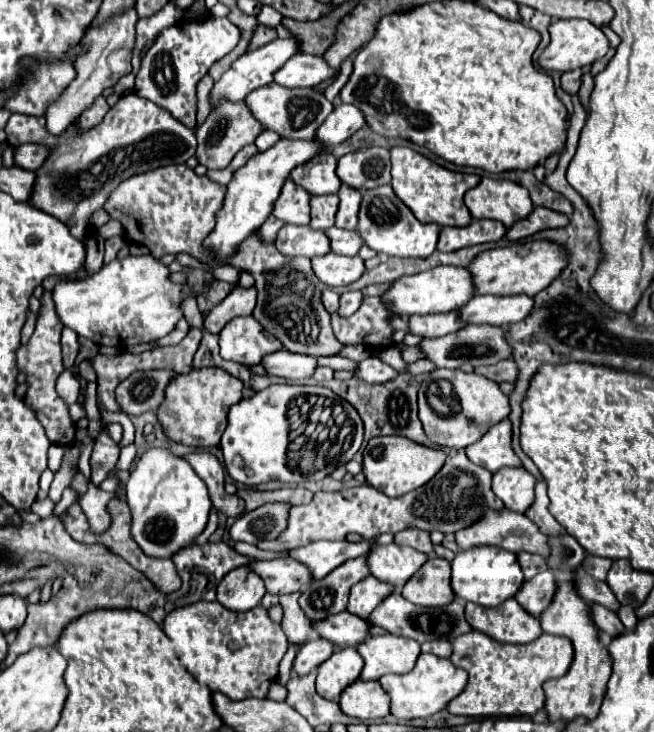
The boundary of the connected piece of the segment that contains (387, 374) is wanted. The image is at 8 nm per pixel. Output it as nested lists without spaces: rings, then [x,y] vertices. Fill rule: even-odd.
[[[368,356],[366,360],[360,362],[356,376],[368,384],[384,384],[388,380],[394,380],[398,372],[392,366],[384,364],[378,356]]]

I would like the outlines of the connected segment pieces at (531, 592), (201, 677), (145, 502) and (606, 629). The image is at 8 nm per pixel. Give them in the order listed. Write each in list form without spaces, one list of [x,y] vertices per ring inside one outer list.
[[[540,572],[540,576],[534,576],[532,580],[524,580],[520,592],[516,592],[518,604],[526,610],[532,612],[532,616],[540,616],[540,612],[550,604],[552,596],[556,590],[556,582],[552,572]]]
[[[196,602],[178,610],[172,610],[164,620],[164,632],[172,640],[174,650],[182,662],[182,666],[204,686],[212,692],[222,692],[230,700],[244,700],[244,698],[266,698],[270,684],[278,676],[278,666],[282,656],[288,650],[288,638],[280,624],[272,622],[268,610],[258,604],[248,612],[232,612],[218,602]]]
[[[150,448],[132,468],[130,480],[126,482],[126,504],[132,514],[132,540],[140,544],[142,552],[152,558],[172,558],[180,548],[186,548],[192,544],[206,528],[208,524],[208,514],[212,510],[210,496],[206,492],[204,480],[192,470],[192,466],[182,460],[180,456],[174,456],[166,448]]]
[[[592,604],[592,616],[594,616],[596,626],[598,626],[608,638],[616,638],[616,636],[620,636],[620,634],[626,632],[626,628],[624,628],[624,624],[620,622],[620,618],[618,618],[614,612],[610,612],[610,610],[606,610],[604,606],[600,606],[600,604]]]

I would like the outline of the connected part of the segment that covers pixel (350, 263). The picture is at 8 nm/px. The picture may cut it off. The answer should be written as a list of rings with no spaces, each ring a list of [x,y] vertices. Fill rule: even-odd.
[[[330,252],[326,256],[312,258],[312,268],[326,286],[336,288],[356,282],[364,274],[364,260],[360,256],[348,258]]]

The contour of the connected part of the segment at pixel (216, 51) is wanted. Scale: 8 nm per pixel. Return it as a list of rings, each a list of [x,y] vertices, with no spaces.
[[[206,18],[202,22],[182,22],[174,24],[166,30],[162,30],[154,42],[154,46],[148,50],[148,54],[142,60],[140,72],[136,74],[136,86],[134,92],[162,108],[166,108],[178,122],[182,122],[188,128],[196,126],[196,84],[208,74],[210,66],[224,58],[228,52],[234,50],[234,46],[240,40],[240,30],[228,20],[228,18]]]

